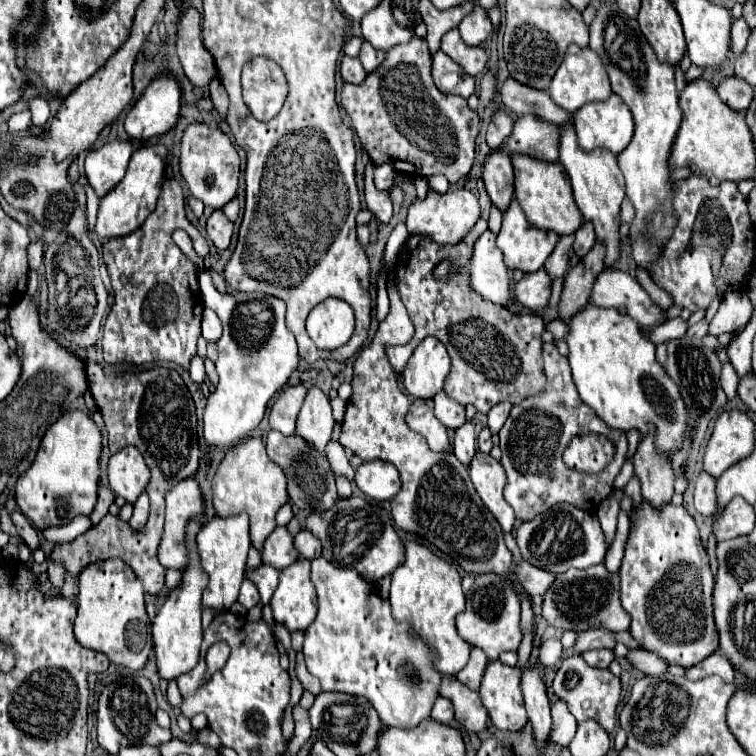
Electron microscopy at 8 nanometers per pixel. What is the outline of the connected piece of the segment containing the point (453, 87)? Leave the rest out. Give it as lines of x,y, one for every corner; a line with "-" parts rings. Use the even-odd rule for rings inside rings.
437,51
431,63
431,75
435,85
449,95
461,95
465,99
469,99
475,91
475,79
471,75
465,75
461,71
461,67
457,67
457,63
453,63
453,59
449,59
443,51

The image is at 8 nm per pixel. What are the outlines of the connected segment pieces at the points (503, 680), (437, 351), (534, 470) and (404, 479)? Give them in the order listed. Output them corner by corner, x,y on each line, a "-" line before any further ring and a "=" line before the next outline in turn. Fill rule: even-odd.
519,653
519,663
515,667
491,661
485,669
479,695
497,729
519,731
527,725
527,711
521,693
521,667
523,653
=
427,337
411,355
401,373
401,379
409,395
429,399
443,389
443,381
449,369
451,359
443,343
435,337
=
545,341
543,359
545,359
547,385
537,395
531,395
529,399
523,399
521,403
513,405
509,419
499,431
499,439
501,439
499,447
503,451
501,465
507,475
505,499
511,503
517,519
521,521
529,521
557,503
571,503
583,511
593,511
597,503
601,503
611,495
613,481
621,471
621,465
625,463
625,455
627,455
625,433
617,429
609,429
593,413
593,409
589,409
581,401
569,371
569,361
567,357
559,355
553,341
-
587,433
599,433
615,443
615,455
609,461
609,467
597,475
573,471
563,463
565,445
569,445
573,437
=
389,277
387,285
391,311
379,323
371,345
355,359
355,375
351,381
353,393
347,401
337,441
343,447
349,447
363,461
383,459
397,467
401,491
391,499
391,517
399,529
427,539
439,551
455,559
467,573
479,575
493,571
505,575
507,565
511,563
511,553
505,547
503,531
497,519
479,499
467,467
461,465
455,455
433,453
425,439
411,431
405,423
405,413
411,401
397,385
397,375
387,361
385,345
405,345
413,337
415,327
401,303
395,277

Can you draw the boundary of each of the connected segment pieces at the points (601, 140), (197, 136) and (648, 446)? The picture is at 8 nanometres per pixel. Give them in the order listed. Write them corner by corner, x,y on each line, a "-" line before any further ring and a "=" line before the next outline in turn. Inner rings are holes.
619,95
601,103
587,103
573,113
573,125
579,145
587,151
605,147
617,155
633,137
633,117
=
191,123
181,139
181,175
197,199
213,209
221,209
227,205
239,187
239,155
231,143
231,139
217,127
209,127
205,123
=
647,435
639,443
631,463
633,463
635,477
639,477
641,481
643,501
649,503
653,509
665,507
673,495
675,475
669,461
655,451
651,435

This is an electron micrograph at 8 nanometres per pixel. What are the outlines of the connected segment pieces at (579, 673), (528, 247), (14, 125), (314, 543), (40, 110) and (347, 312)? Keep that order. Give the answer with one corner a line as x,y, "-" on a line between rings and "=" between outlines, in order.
571,655
561,661
555,679
553,679
553,691
555,695
567,703
569,711
575,715
577,721
593,719
601,727
605,727
607,733
611,733
617,725
617,705
619,705
619,695
621,695
621,683
619,677
615,677
609,669
595,669
589,667
581,655
=
517,199
511,201
503,215
503,227
497,235
497,247
503,253
505,265
515,271
541,269
557,243
555,231
533,231
=
23,111
23,113
17,113
9,119
9,129
19,133
19,131
27,131
31,127
31,113
29,111
=
305,527
295,535
295,547
305,559
315,559
321,555
321,541
317,541
317,535
313,535
=
37,97
37,99
31,99
29,101
29,111
33,113
33,125
37,127
45,127
47,121
49,121
49,105
43,97
=
325,299
315,305
306,320
307,333
322,350
333,350
353,335
353,309
341,299

